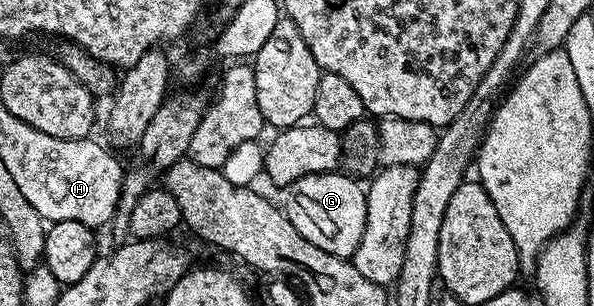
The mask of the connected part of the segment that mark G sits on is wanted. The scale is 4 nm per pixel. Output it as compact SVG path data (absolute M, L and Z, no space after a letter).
M337 171L305 175L293 182L293 196L290 197L289 204L284 204L283 210L291 225L295 225L295 229L299 229L299 233L303 233L311 245L319 245L319 249L327 249L327 253L349 259L363 237L367 221L366 188L357 183L360 182L354 176Z

